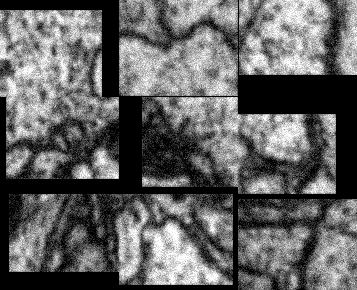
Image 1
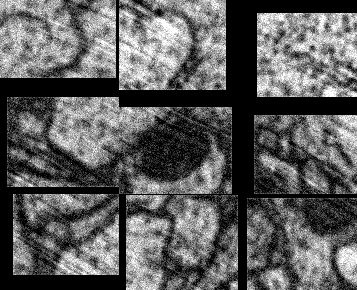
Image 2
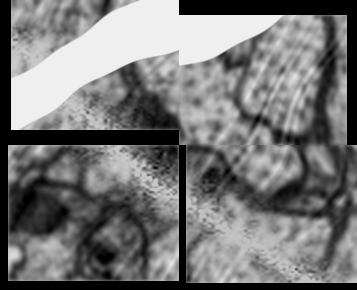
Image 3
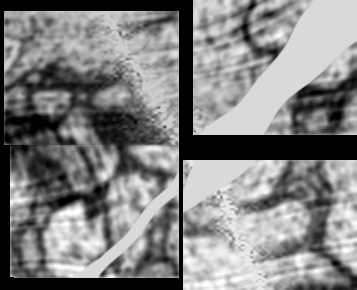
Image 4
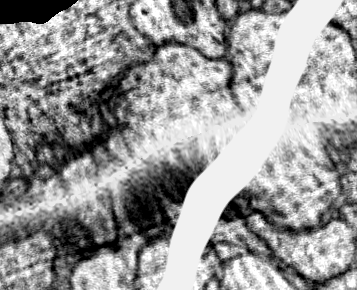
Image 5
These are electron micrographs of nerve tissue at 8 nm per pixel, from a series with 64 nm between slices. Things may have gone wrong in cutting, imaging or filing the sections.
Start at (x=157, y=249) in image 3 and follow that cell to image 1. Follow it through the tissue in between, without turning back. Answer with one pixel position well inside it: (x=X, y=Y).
(x=122, y=240)

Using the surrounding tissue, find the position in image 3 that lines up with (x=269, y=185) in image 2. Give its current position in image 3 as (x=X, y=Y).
(x=116, y=202)

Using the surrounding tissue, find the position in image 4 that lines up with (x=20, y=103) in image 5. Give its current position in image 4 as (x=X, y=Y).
(x=49, y=42)

